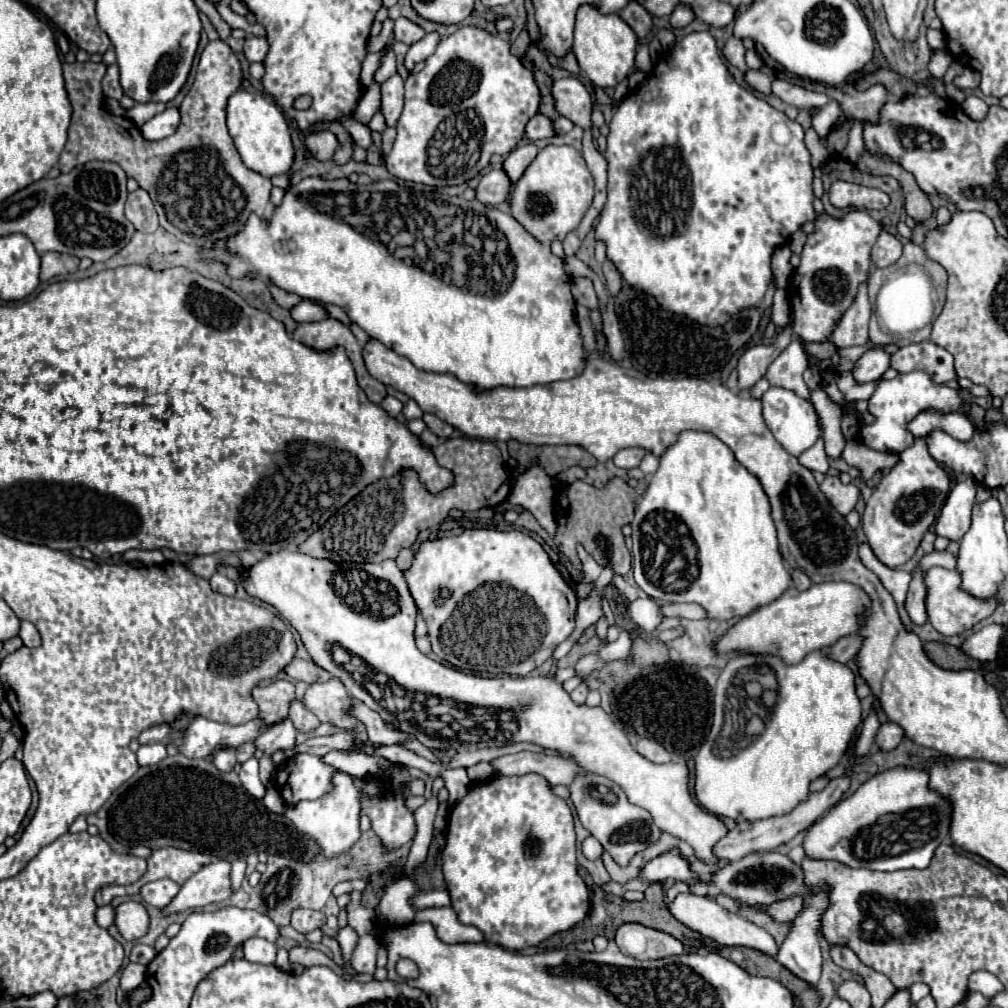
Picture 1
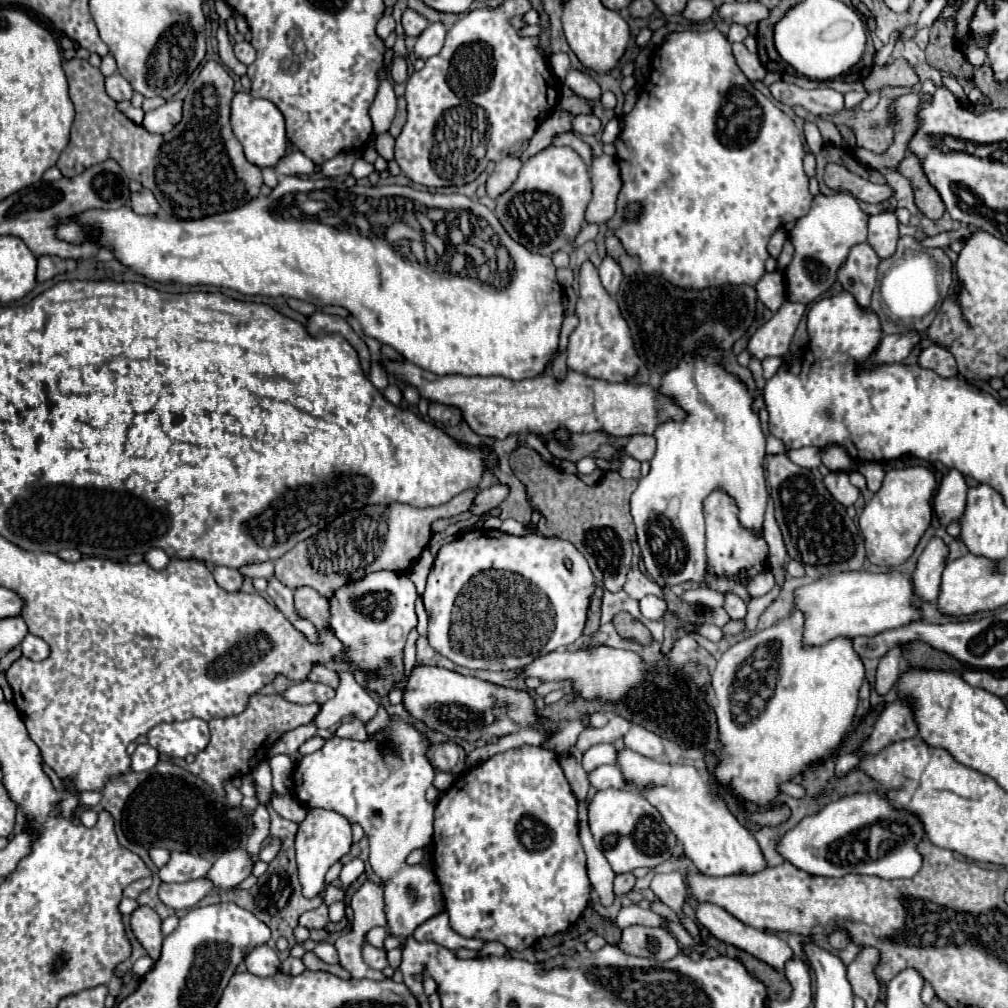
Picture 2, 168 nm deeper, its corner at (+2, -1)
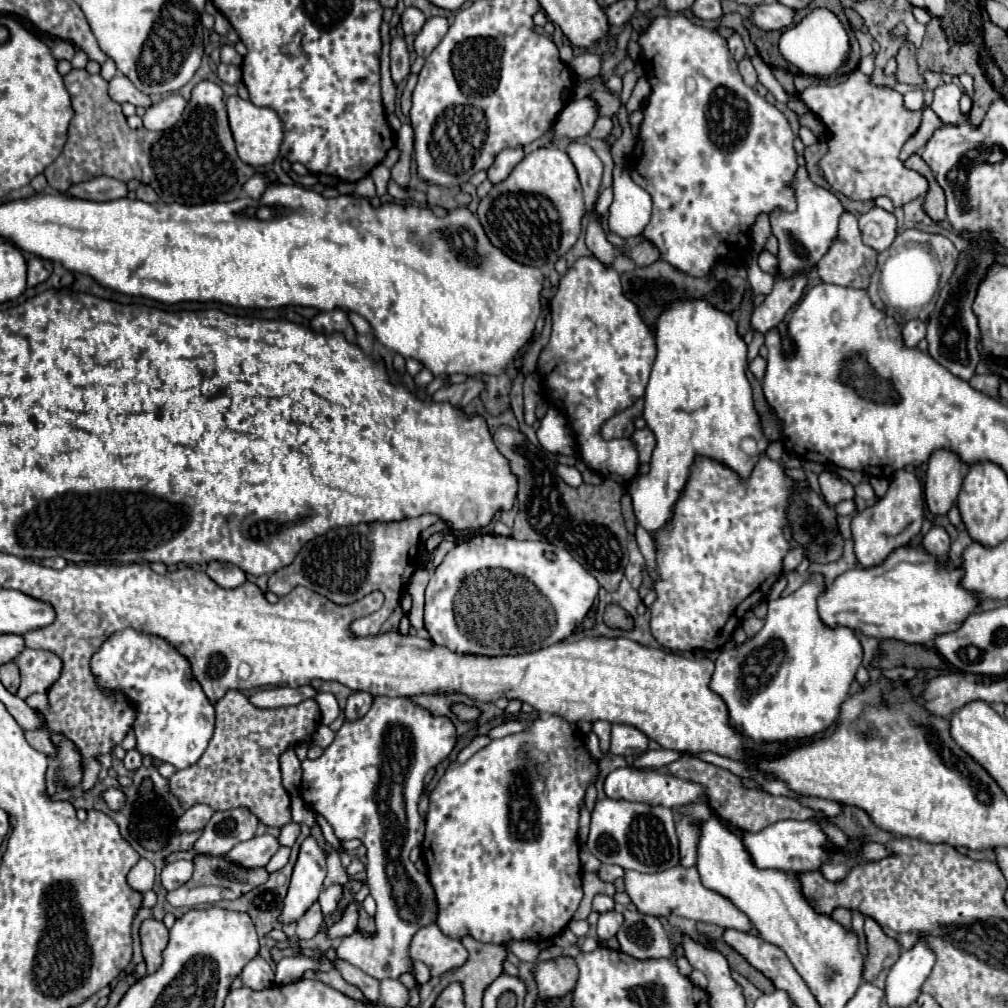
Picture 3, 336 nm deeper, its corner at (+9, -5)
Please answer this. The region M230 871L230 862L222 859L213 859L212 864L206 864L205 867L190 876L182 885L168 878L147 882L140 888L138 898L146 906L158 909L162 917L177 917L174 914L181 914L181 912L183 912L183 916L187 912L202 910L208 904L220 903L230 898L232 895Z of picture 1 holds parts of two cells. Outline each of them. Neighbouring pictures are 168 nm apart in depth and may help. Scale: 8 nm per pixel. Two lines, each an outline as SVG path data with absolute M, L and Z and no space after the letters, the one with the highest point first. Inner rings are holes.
M213 859L212 864L206 864L180 885L179 892L160 910L160 916L177 917L174 914L181 912L183 916L190 911L202 910L208 904L227 900L232 895L230 871L230 862Z
M168 878L147 882L140 888L139 900L146 906L158 909L159 911L169 904L170 900L179 892L180 885Z

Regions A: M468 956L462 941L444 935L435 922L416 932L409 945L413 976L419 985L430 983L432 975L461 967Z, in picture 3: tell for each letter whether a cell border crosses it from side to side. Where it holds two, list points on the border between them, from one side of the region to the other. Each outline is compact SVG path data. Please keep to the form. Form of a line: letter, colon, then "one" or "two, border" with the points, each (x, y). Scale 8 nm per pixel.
A: two, border (411, 960), (420, 960), (432, 974)

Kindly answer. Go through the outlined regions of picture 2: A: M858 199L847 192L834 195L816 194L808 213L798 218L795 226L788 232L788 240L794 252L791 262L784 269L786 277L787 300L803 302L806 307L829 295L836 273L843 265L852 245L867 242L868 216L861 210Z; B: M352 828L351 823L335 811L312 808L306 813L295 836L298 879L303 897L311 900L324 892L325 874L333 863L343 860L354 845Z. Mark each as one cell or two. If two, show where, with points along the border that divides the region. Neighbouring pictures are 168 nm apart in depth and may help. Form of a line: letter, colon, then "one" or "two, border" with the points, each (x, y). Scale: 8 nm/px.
A: one
B: one

